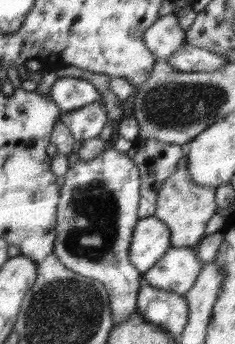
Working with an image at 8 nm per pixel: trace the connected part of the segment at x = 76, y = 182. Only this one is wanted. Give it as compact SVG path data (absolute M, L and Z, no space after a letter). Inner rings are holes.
M110 143L92 161L78 160L64 176L60 207L57 207L55 255L65 267L104 284L113 325L119 325L138 308L137 295L143 276L129 260L133 230L140 219L139 168Z

